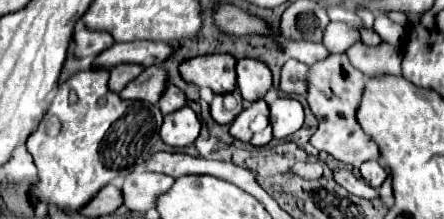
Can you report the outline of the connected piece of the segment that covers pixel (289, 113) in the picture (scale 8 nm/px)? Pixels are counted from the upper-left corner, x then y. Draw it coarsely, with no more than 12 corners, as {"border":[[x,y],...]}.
{"border":[[293,97],[269,103],[275,139],[303,125],[303,105]]}

